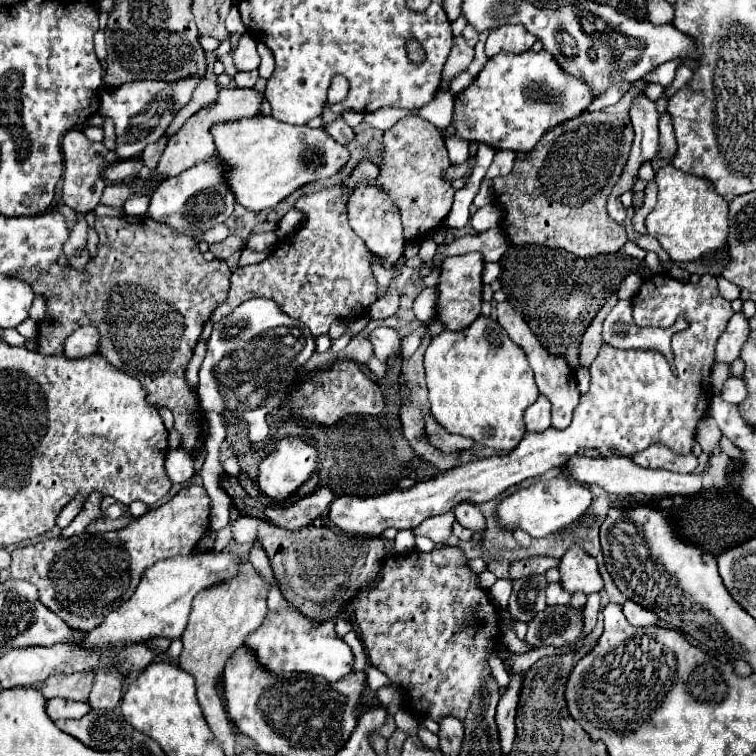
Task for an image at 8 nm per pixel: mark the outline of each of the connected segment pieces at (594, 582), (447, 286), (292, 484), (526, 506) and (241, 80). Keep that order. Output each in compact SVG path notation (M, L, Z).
M571 542L569 550L559 562L561 584L569 592L599 592L603 588L603 580L597 570L597 562L589 556L579 542Z
M469 252L463 256L445 258L441 264L441 282L439 282L439 304L437 314L447 324L447 330L463 330L481 312L481 272L483 272L483 254Z
M297 436L281 438L271 450L271 454L267 454L259 464L259 476L257 476L259 490L277 502L287 500L313 472L317 472L317 464L319 464L317 450L311 444L307 444Z
M551 478L551 480L539 480L537 484L507 496L495 506L493 516L497 518L497 524L501 526L503 532L515 532L517 528L521 528L533 538L545 538L551 532L557 532L577 522L589 504L591 504L591 490L585 484L567 482L565 478Z
M237 72L235 84L237 84L239 88L253 88L253 84L257 82L257 78L259 78L257 72Z

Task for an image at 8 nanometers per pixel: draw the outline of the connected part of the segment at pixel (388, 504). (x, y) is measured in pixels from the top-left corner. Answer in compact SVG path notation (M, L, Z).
M659 274L653 278L647 278L637 296L633 298L633 316L637 326L659 326L659 328L671 328L675 326L677 318L687 320L687 328L681 332L673 334L673 364L669 364L659 352L651 350L621 350L621 348L601 348L599 356L591 364L591 388L581 394L581 402L573 412L573 422L565 430L549 428L541 434L525 434L523 440L515 450L503 456L491 456L483 458L479 462L469 462L459 468L447 470L431 480L417 482L409 490L391 490L379 496L369 496L369 498L359 498L359 496L339 496L333 500L331 510L327 514L327 520L323 522L323 528L337 526L341 532L353 534L353 536L381 536L383 530L387 528L415 528L429 516L437 516L443 512L449 512L455 504L459 502L487 502L497 498L501 492L505 492L509 486L519 484L527 478L543 476L551 468L563 468L571 456L575 456L579 450L599 450L603 458L611 456L633 456L641 452L643 448L651 444L665 444L667 448L673 448L673 452L693 452L695 444L695 430L701 418L705 416L709 402L713 398L713 388L711 388L711 366L715 364L715 344L719 336L723 334L729 318L733 316L731 302L725 300L719 294L717 288L717 278L705 274L701 276L701 282L679 282L675 278L669 278L667 274Z

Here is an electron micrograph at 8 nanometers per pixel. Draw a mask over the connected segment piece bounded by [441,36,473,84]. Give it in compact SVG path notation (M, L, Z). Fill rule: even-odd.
M461 36L455 38L451 54L441 72L441 84L451 84L451 80L471 64L471 60L473 60L473 48L467 46L467 42Z

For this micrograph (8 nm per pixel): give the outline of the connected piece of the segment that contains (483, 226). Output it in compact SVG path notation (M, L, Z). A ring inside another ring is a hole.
M487 204L487 206L479 208L479 210L473 214L473 218L471 218L471 226L473 226L477 232L495 228L495 226L499 226L499 222L501 222L501 208L495 206L495 204Z

